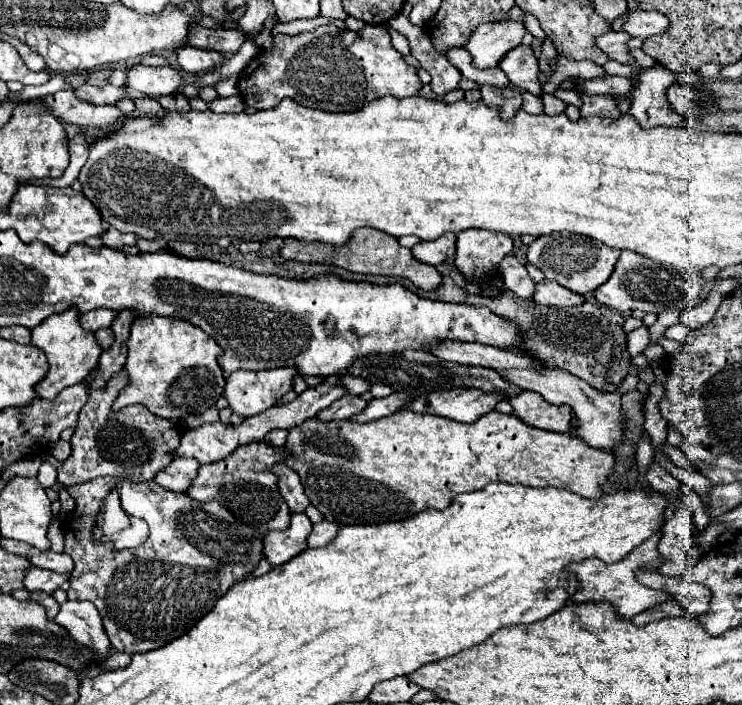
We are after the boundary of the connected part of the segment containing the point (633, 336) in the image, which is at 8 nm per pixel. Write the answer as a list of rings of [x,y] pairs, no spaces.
[[[640,326],[640,328],[636,328],[628,334],[628,352],[632,356],[646,350],[648,344],[650,344],[650,338],[648,338],[648,328],[646,326]]]

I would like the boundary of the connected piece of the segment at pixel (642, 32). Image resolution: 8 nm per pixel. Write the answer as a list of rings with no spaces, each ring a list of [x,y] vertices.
[[[634,10],[628,18],[628,22],[624,24],[624,30],[630,32],[636,38],[652,38],[652,36],[660,36],[666,34],[670,20],[660,14],[660,12],[646,12],[646,10]]]

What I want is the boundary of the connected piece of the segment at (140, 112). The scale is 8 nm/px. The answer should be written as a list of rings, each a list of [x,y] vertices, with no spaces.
[[[140,98],[133,100],[136,103],[136,110],[132,116],[164,116],[164,108],[154,98]]]

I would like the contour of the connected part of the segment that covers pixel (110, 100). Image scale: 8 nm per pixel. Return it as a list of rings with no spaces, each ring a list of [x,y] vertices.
[[[84,84],[82,88],[74,90],[76,96],[80,96],[82,100],[88,100],[92,104],[114,104],[122,98],[140,98],[142,94],[130,90],[130,88],[116,88],[112,84],[106,86],[92,86],[92,84]]]

